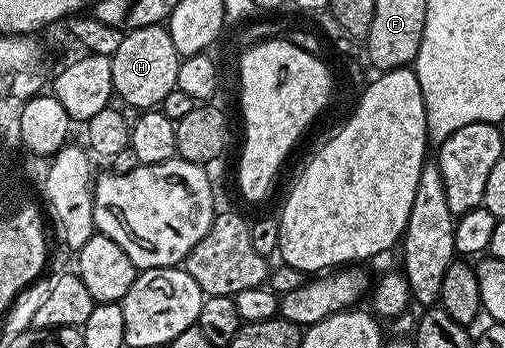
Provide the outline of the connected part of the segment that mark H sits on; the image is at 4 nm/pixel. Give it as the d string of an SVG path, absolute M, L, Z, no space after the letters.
M166 24L137 27L118 38L115 50L110 50L112 63L112 87L114 96L124 105L132 105L142 111L162 106L165 95L175 89L180 56L173 47L173 35Z

